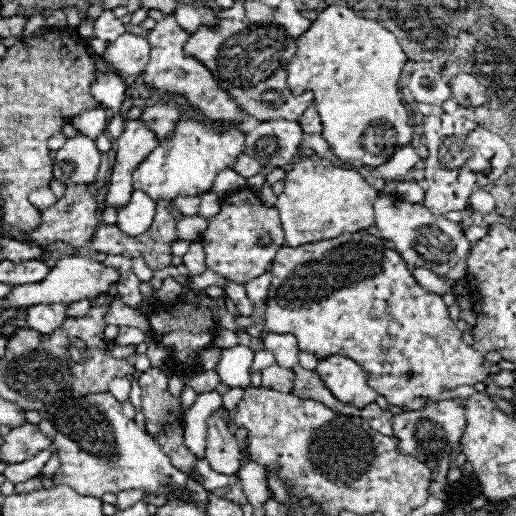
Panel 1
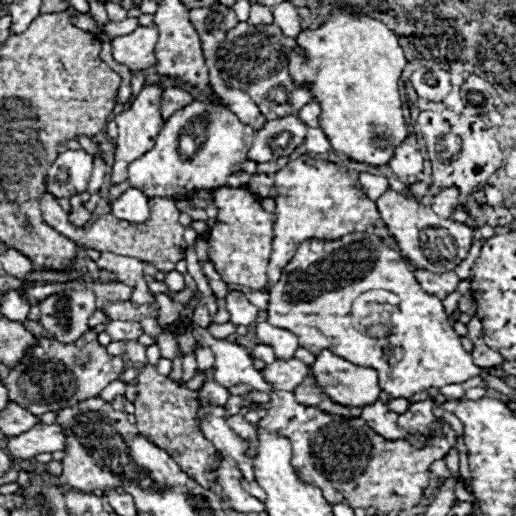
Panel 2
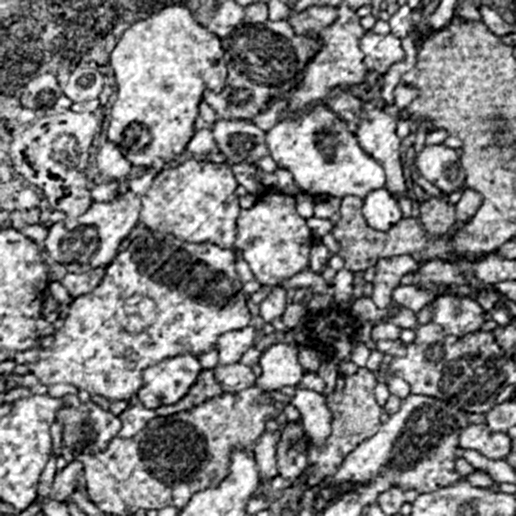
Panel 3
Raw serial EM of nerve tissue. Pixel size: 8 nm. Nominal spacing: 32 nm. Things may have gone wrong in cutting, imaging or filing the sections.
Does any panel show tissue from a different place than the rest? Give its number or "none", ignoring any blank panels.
none

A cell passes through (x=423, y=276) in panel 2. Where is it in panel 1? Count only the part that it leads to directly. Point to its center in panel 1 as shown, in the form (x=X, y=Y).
(x=437, y=285)

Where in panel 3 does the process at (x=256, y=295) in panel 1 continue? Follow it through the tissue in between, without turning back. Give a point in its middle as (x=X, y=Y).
(x=199, y=203)

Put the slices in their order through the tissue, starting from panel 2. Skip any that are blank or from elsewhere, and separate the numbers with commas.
2, 3, 1

